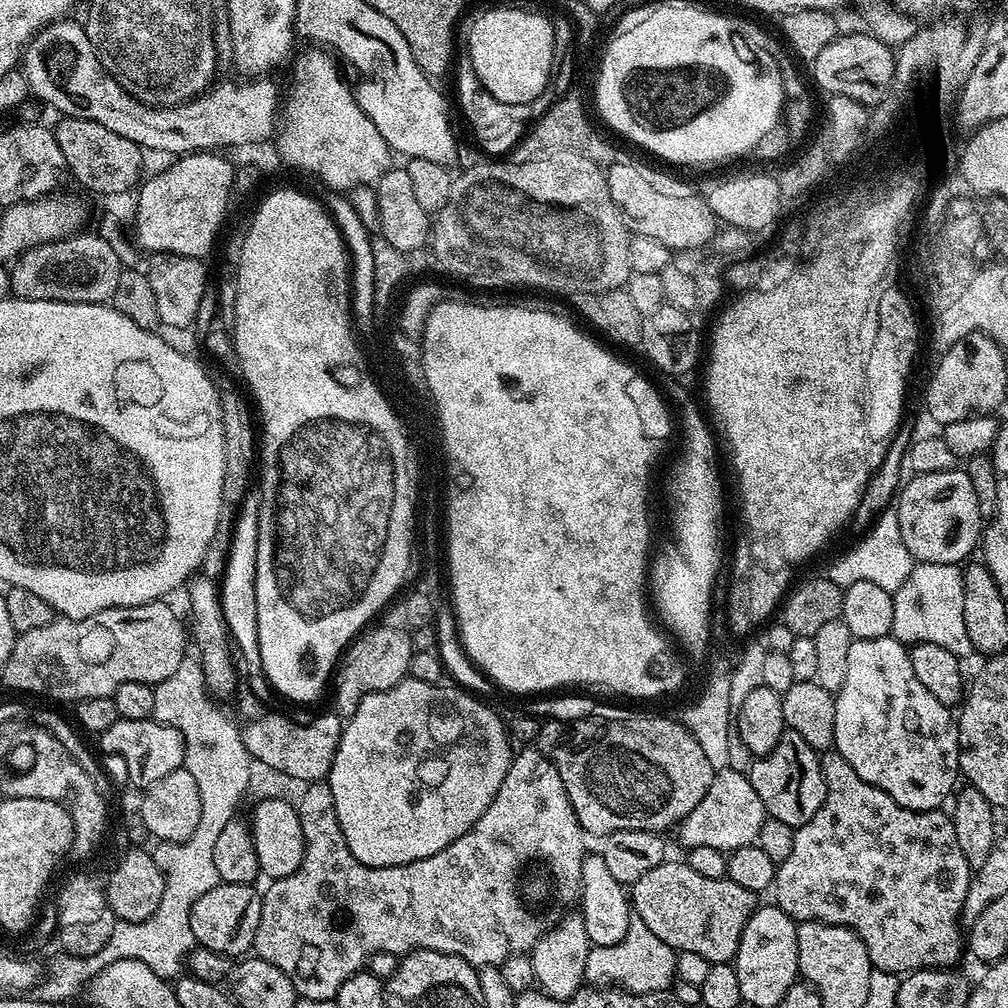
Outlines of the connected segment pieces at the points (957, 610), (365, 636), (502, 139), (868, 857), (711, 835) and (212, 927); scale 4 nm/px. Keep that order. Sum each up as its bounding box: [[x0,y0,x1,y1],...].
[[891,564,973,658],[334,624,414,718],[454,54,538,158],[774,750,974,974],[678,771,766,854],[190,882,263,958]]

